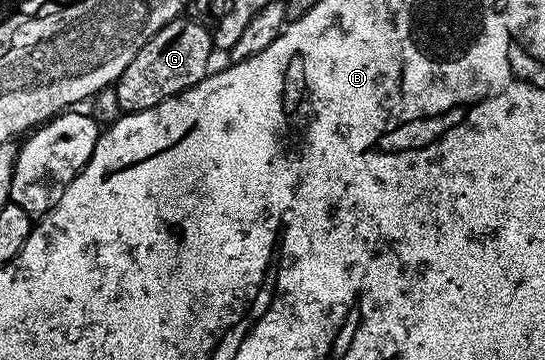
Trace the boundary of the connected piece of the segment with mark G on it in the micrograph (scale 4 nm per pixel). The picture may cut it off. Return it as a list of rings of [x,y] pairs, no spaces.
[[[181,17],[167,23],[161,31],[154,33],[154,37],[150,41],[146,41],[146,45],[142,45],[142,49],[134,57],[134,61],[130,61],[126,72],[126,80],[128,79],[126,107],[128,111],[150,109],[162,102],[163,99],[168,99],[171,95],[177,95],[179,91],[193,87],[195,83],[202,81],[205,75],[209,74],[208,62],[211,61],[212,55],[214,56],[211,30],[207,26],[204,28],[198,20],[188,18]]]

